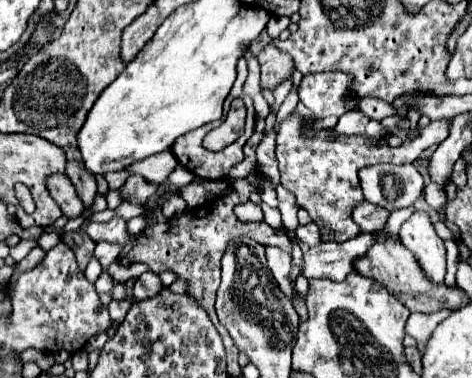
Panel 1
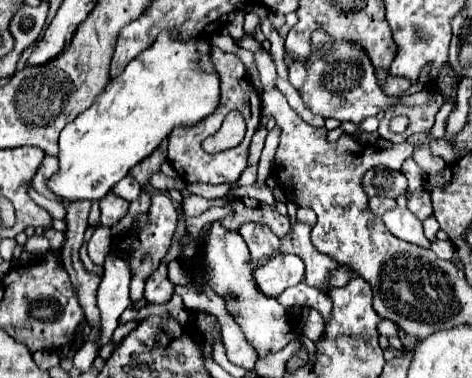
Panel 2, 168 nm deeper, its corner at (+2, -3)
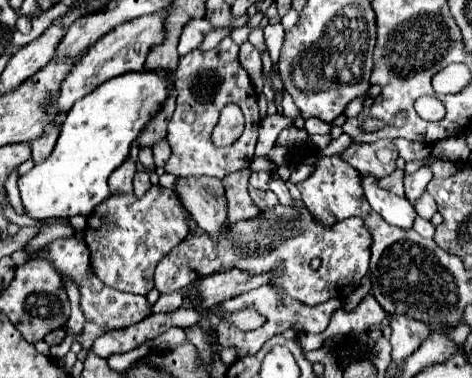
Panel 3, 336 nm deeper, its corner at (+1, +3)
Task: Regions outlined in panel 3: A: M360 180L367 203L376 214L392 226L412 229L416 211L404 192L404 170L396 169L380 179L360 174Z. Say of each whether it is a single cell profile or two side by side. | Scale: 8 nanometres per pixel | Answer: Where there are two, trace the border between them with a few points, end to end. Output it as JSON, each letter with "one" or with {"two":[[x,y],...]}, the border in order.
{"A":{"two":[[378,179],[377,182],[382,187],[405,197]]}}

